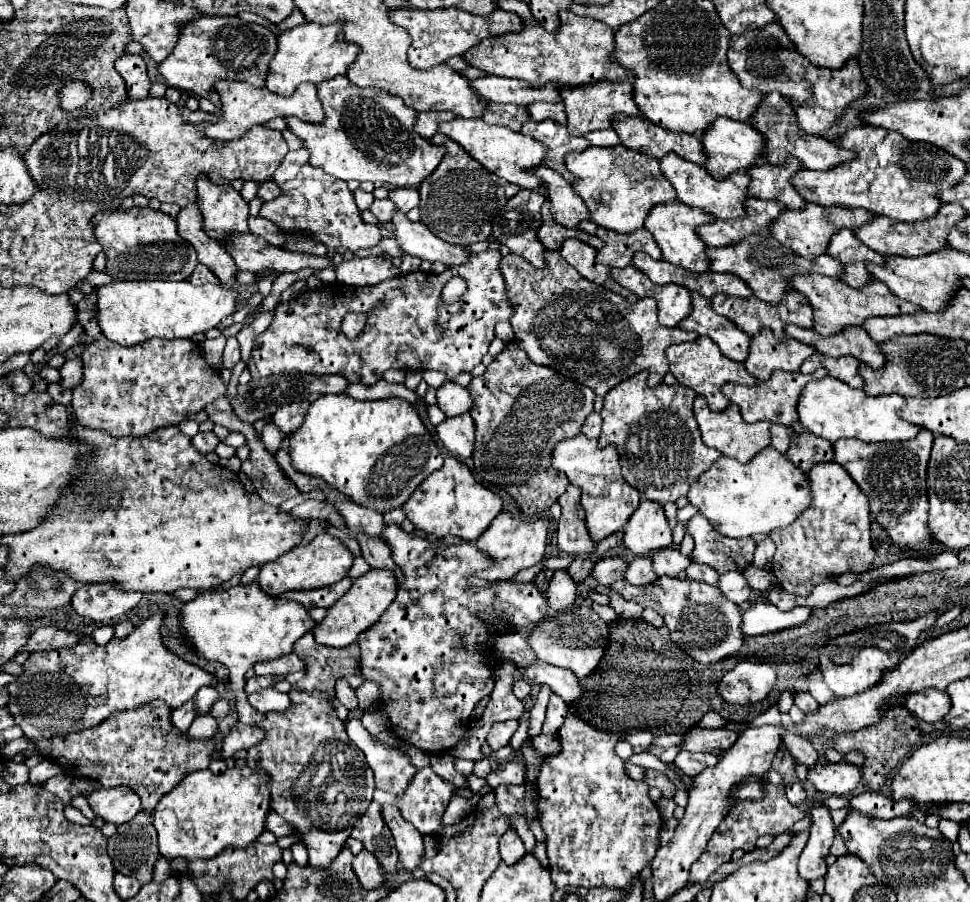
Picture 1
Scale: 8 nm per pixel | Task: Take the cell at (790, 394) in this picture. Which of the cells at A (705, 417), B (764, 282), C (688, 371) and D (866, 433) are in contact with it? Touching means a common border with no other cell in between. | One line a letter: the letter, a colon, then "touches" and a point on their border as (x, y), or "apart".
A: touches (746, 421)
B: apart
C: touches (734, 382)
D: touches (802, 390)

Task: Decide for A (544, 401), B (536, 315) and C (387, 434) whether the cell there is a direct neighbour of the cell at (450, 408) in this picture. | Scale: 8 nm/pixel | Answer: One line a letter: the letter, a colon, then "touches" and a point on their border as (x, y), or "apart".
A: touches (471, 399)
B: apart
C: apart

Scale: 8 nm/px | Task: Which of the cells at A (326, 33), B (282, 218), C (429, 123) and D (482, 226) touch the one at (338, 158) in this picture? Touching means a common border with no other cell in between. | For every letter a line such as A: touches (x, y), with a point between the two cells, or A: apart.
A: touches (331, 78)
B: touches (321, 168)
C: touches (416, 131)
D: touches (437, 164)

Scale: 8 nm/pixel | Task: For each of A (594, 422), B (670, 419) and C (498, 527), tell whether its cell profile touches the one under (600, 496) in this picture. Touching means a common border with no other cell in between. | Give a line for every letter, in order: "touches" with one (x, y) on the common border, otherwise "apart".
A: touches (588, 437)
B: touches (619, 466)
C: apart

